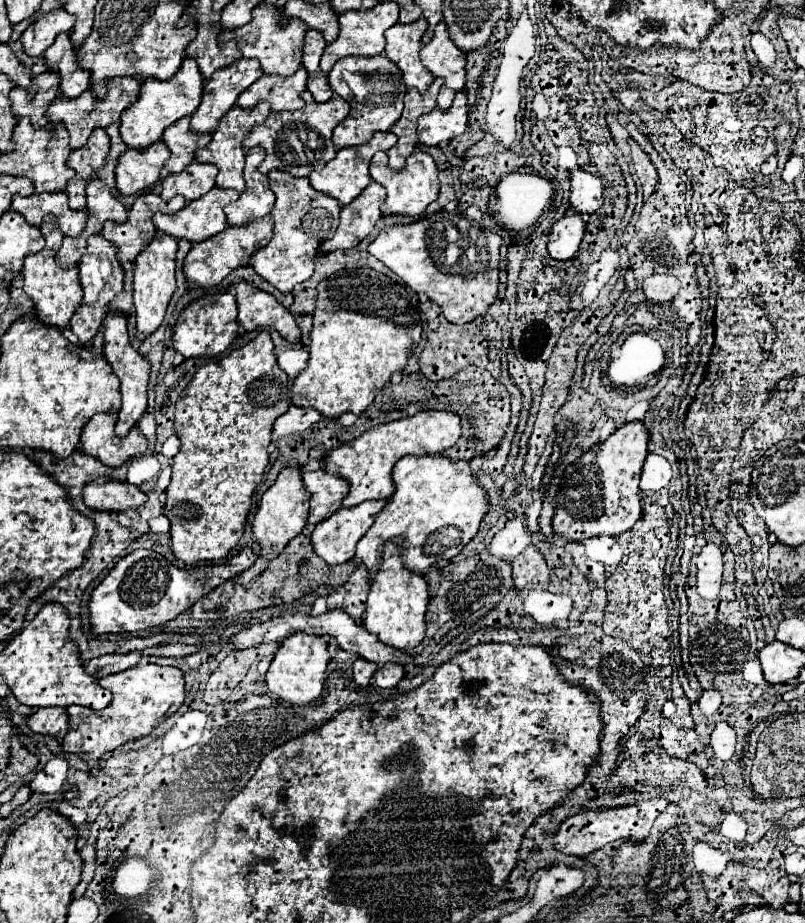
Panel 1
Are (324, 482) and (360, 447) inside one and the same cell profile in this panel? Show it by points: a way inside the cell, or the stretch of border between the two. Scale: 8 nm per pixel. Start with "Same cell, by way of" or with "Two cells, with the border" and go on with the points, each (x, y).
Two cells, with the border (323, 468), (331, 474), (339, 475), (341, 478), (348, 480), (349, 493), (343, 500), (344, 507)

